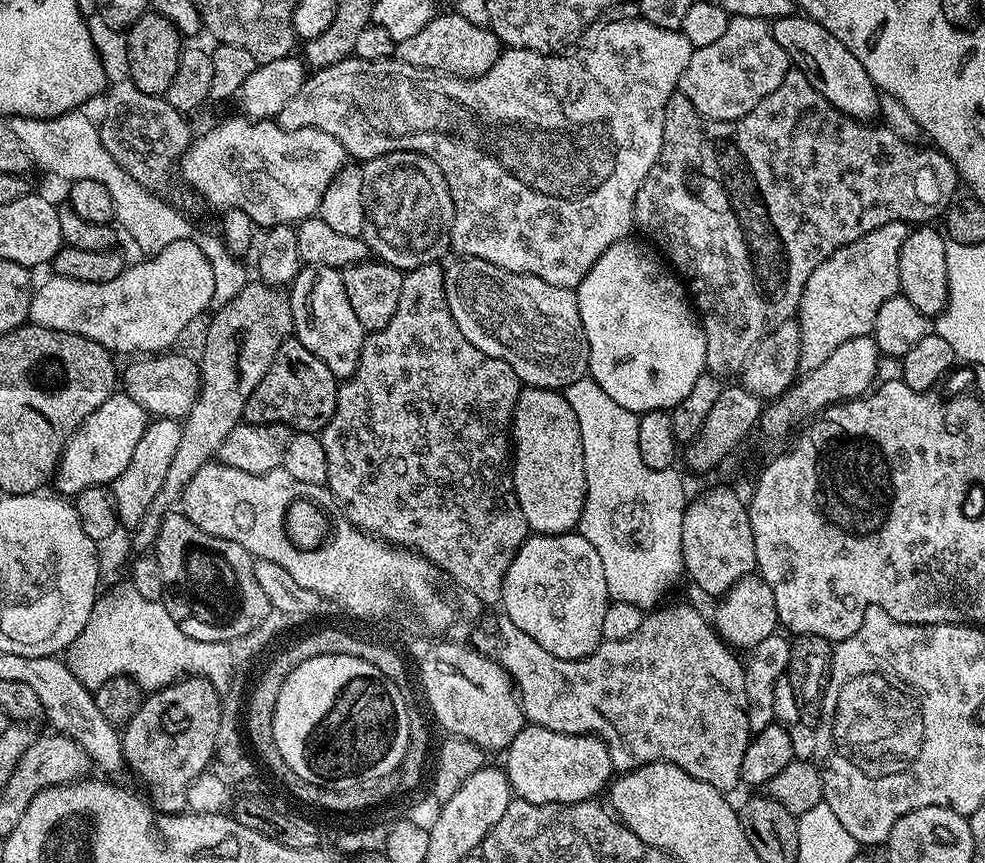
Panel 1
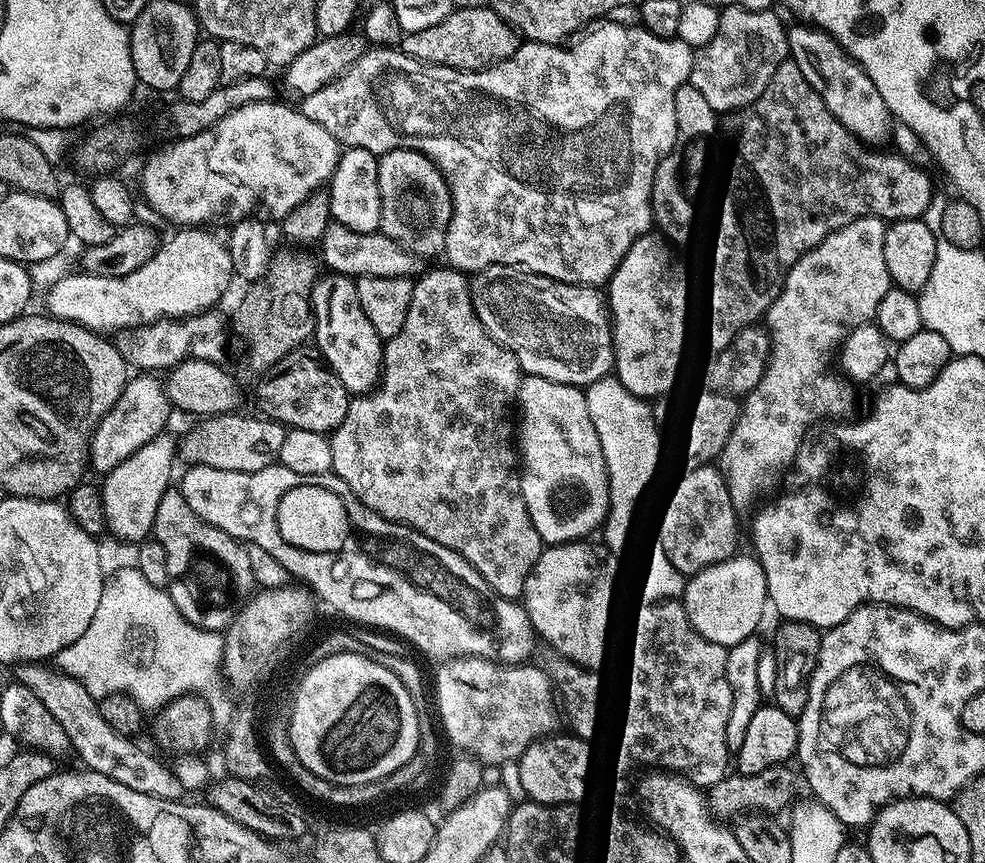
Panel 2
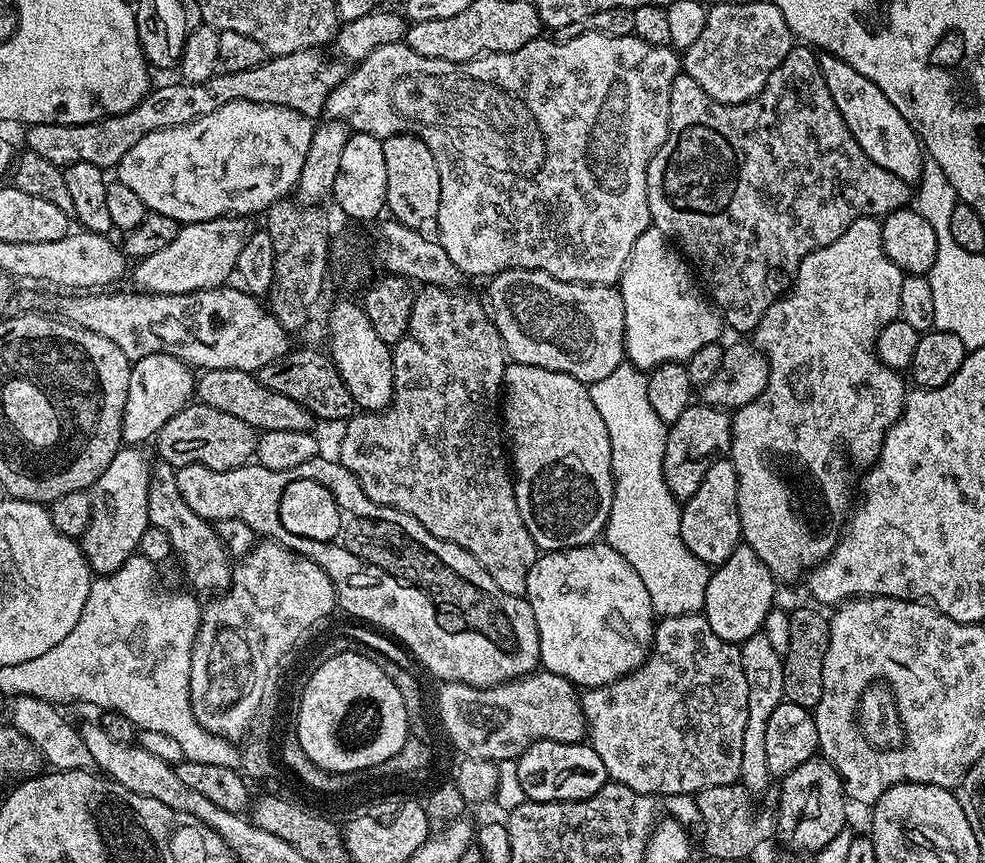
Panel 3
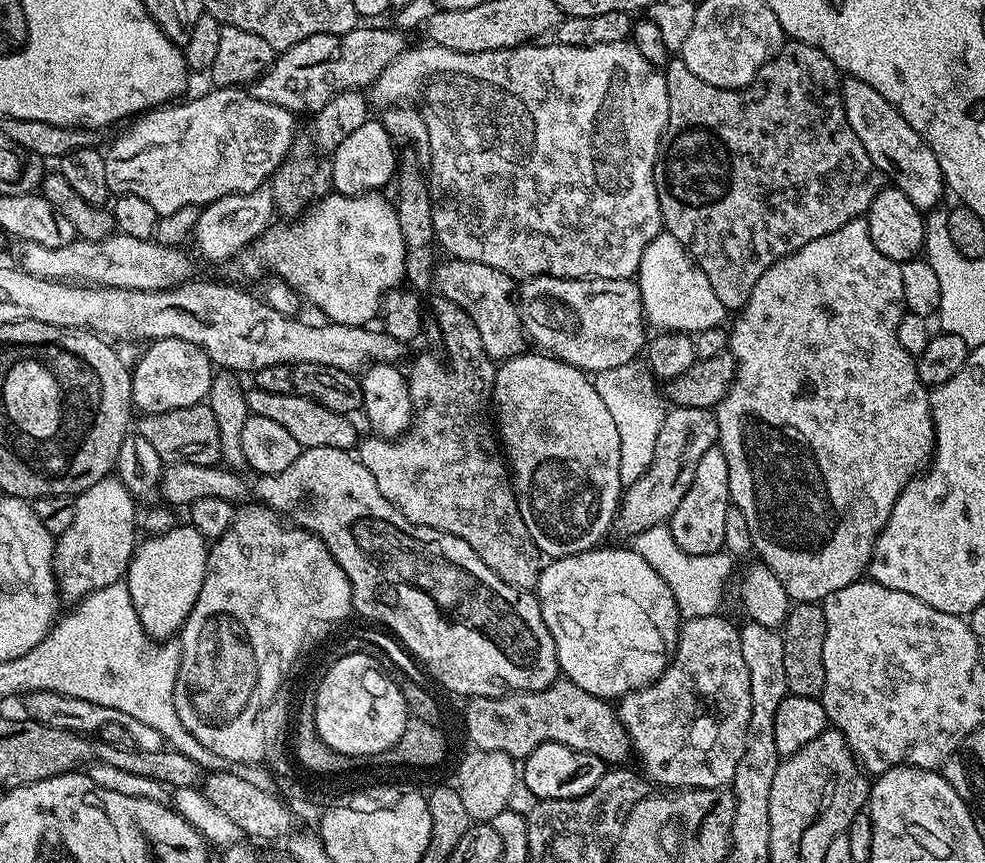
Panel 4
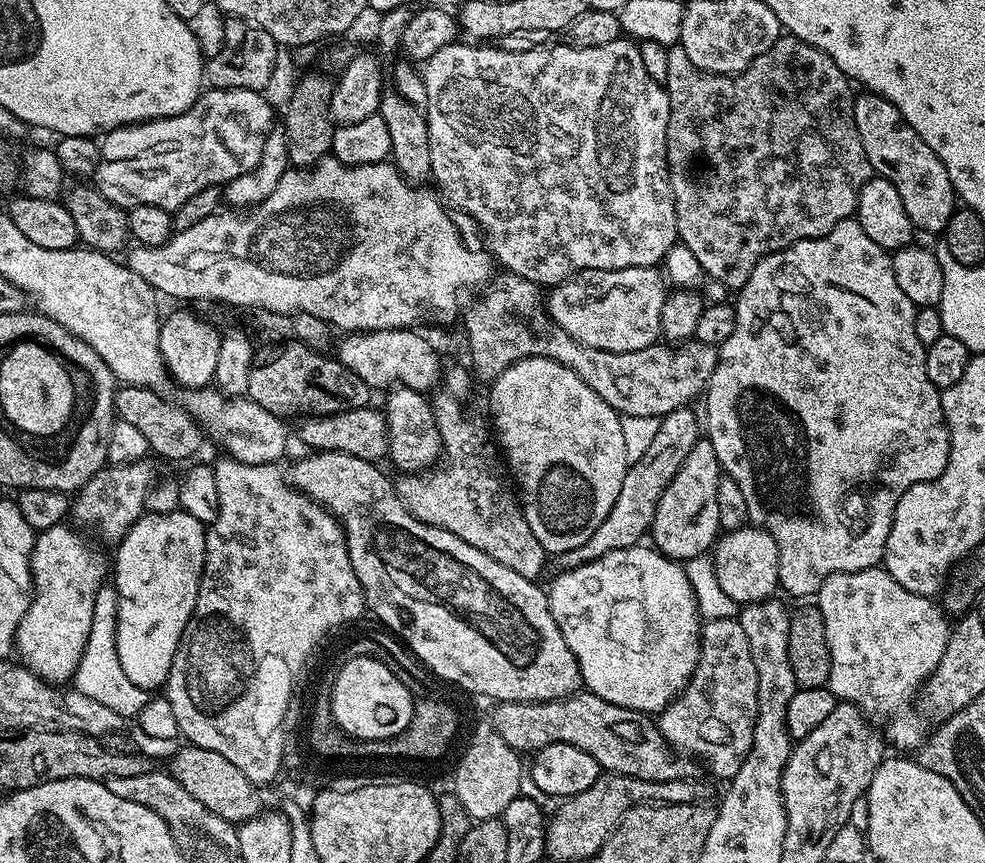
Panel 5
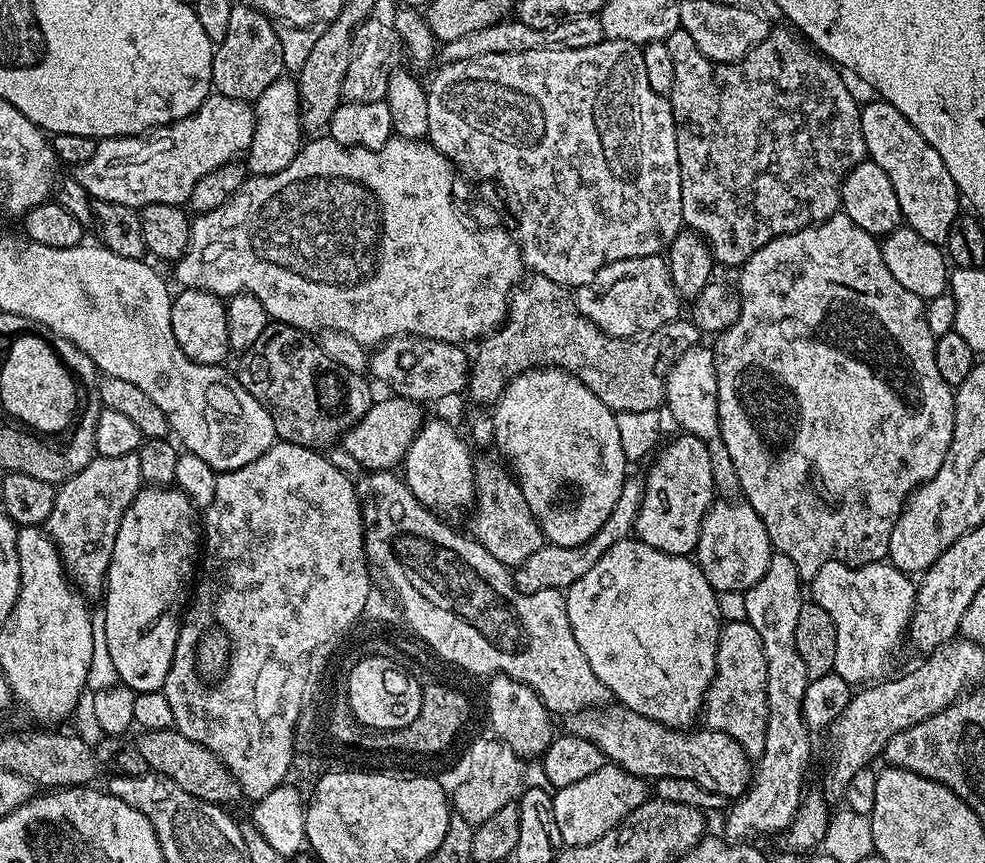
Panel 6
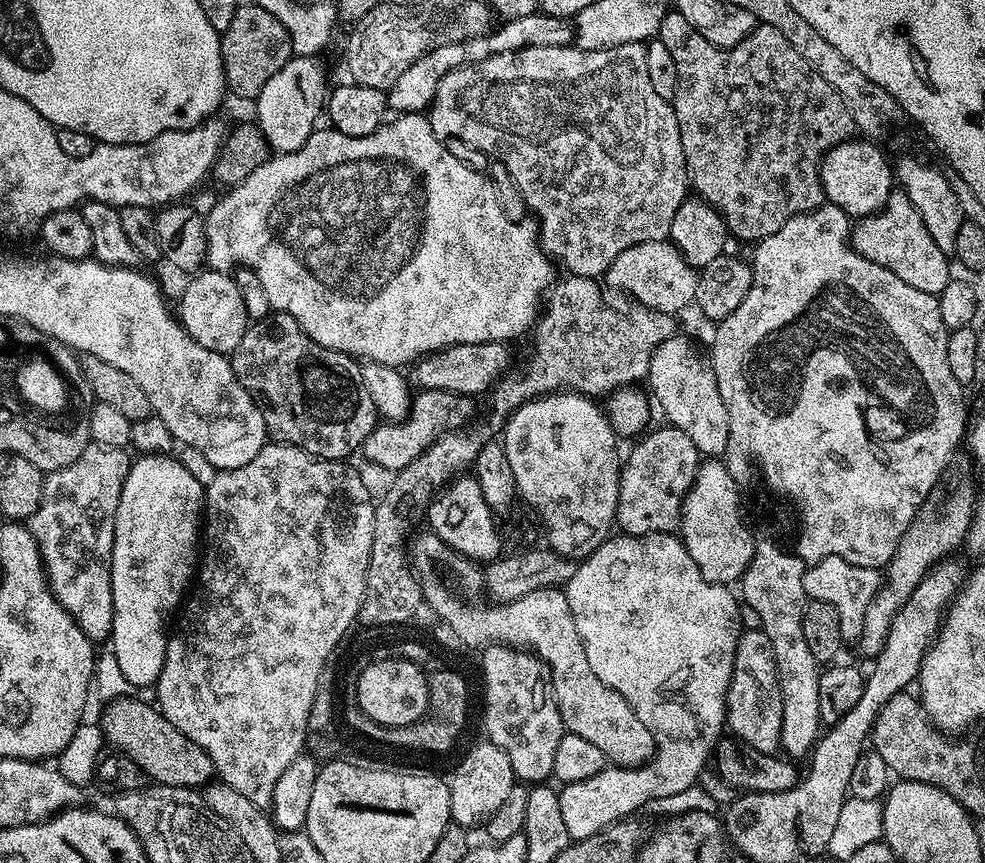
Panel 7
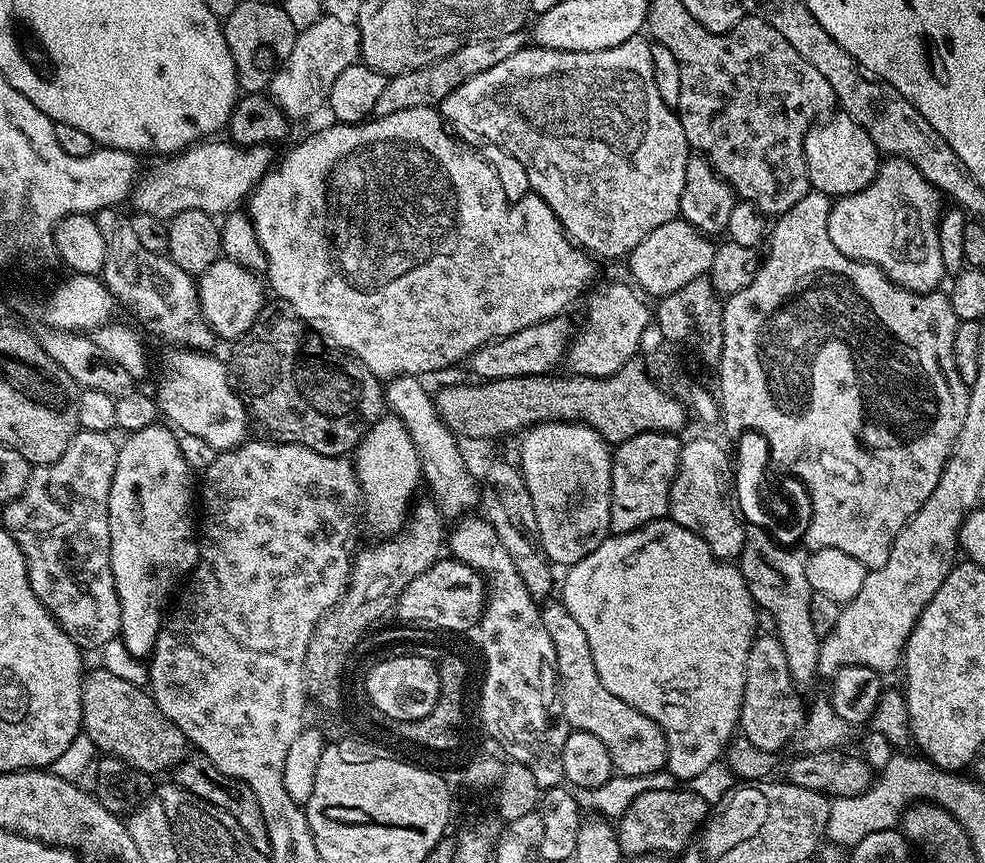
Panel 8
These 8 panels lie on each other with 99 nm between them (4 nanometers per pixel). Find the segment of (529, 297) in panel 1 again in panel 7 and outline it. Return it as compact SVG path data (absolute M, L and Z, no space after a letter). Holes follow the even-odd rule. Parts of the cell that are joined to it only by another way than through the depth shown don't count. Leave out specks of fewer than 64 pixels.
M670 239L642 242L622 250L618 258L608 267L606 284L609 289L617 288L620 292L629 292L637 305L652 308L656 312L680 314L687 304L691 305L696 298L697 269L688 264L680 255Z

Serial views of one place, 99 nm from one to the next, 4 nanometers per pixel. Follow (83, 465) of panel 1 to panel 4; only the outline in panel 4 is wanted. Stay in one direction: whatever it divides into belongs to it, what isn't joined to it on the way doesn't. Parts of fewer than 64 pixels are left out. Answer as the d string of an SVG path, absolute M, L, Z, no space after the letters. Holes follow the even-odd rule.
M177 336L151 341L147 347L131 369L132 407L137 413L169 412L207 401L214 365L206 350Z

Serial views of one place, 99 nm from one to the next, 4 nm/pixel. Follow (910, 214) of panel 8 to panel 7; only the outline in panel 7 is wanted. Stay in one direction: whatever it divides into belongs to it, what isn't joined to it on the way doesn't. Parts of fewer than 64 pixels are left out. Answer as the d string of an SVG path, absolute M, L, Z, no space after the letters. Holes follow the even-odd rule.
M893 191L880 211L863 217L857 224L860 225L857 228L855 225L850 232L853 250L862 254L862 258L870 258L870 262L878 262L878 266L886 266L890 274L898 274L902 282L910 282L914 290L926 290L926 294L939 297L950 279L950 260L942 250L938 250L938 246L934 246L934 238L930 238L922 214L914 210L906 193Z

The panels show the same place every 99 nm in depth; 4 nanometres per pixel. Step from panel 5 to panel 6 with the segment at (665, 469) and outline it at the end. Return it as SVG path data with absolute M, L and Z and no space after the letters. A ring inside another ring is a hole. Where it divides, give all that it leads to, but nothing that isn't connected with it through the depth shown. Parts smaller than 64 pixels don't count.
M625 479L622 494L618 498L614 510L610 510L610 518L606 518L606 522L602 522L600 529L586 542L582 542L578 546L558 546L545 542L541 548L534 550L534 554L530 554L530 558L526 558L526 562L522 562L514 570L516 589L520 592L566 590L574 582L578 582L578 578L582 578L582 574L589 572L594 567L594 562L598 562L598 558L602 558L602 554L606 554L606 550L610 550L610 546L629 539L636 527L636 515L644 493L643 479L632 479Z

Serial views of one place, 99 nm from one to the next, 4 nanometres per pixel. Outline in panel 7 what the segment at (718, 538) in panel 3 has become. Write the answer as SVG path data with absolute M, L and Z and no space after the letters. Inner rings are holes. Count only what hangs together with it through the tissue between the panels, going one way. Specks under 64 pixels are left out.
M665 426L657 432L649 431L635 441L632 453L627 453L620 469L620 489L616 507L616 524L626 536L645 536L651 532L675 533L680 527L680 512L684 508L684 495L690 490L702 463L702 455L689 435L682 430Z

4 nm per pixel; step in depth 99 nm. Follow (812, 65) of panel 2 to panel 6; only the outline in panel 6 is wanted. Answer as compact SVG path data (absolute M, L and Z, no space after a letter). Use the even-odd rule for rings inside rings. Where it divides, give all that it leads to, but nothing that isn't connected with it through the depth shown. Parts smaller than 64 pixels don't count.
M872 98L868 105L865 103L861 107L860 125L862 138L868 147L867 159L886 170L894 186L894 194L898 194L903 223L922 234L926 242L947 245L950 230L962 212L962 194L956 188L954 178L950 178L946 162L938 158L938 150L934 150L934 146L930 146L914 126L910 126L906 114L879 98Z

